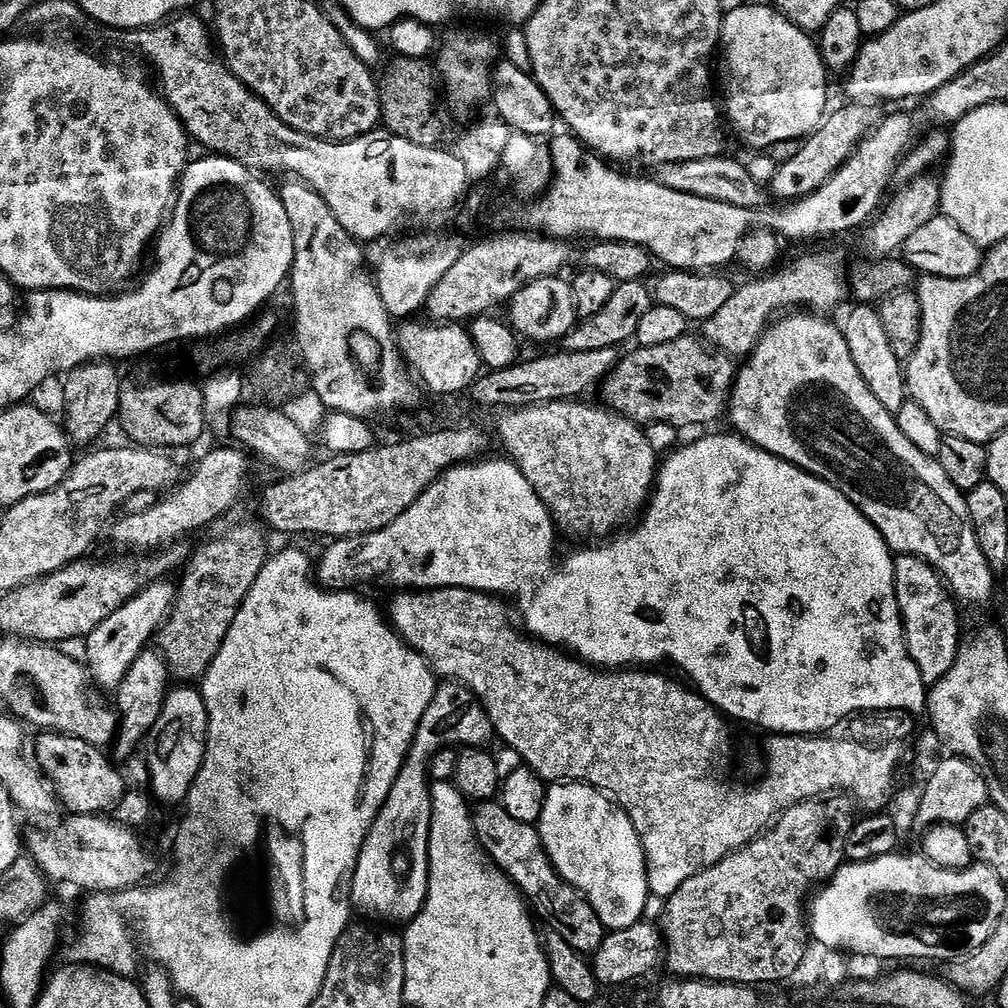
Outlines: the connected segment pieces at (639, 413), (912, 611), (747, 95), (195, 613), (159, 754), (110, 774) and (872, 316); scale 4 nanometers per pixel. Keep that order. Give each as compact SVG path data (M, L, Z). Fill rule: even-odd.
M689 334L674 342L665 342L662 346L636 346L629 356L621 355L616 367L602 381L603 403L619 416L624 416L641 426L673 424L676 428L696 428L699 424L714 423L723 412L725 415L729 411L738 364L727 352L713 348L699 335L696 336Z
M923 556L895 557L896 597L900 616L904 620L904 637L908 642L908 653L918 666L925 685L937 684L954 666L960 653L960 612L958 601L952 595L945 579L928 564Z
M747 2L738 9L730 9L724 17L724 29L720 31L720 42L722 45L722 56L724 52L724 88L722 84L722 100L726 105L726 120L729 125L736 127L736 132L749 144L754 150L768 150L771 144L784 144L787 140L803 141L805 138L812 136L824 123L829 115L828 108L828 78L830 72L825 67L823 56L820 53L819 43L809 33L804 32L794 22L790 21L783 13L776 10L775 7L767 8L764 4L753 4Z
M236 512L227 515L219 521L214 530L220 536L213 538L209 544L204 544L200 549L191 553L190 559L183 569L184 577L178 580L176 599L169 612L167 620L160 626L160 631L154 636L154 644L173 677L180 682L196 682L208 671L214 658L220 653L220 647L224 644L226 634L242 606L242 602L248 596L248 591L254 586L258 574L262 570L264 561L270 555L268 540L264 537L265 527L259 523L241 522Z
M196 686L176 687L173 687L164 698L160 717L158 722L154 722L150 733L150 743L152 742L152 745L148 748L148 780L152 783L150 792L157 801L160 799L164 804L187 801L188 791L202 766L204 755L206 754L206 746L208 745L208 715L206 714L203 691Z
M51 730L39 733L36 740L36 756L34 758L44 775L50 779L56 787L59 805L68 810L69 815L99 815L113 809L128 790L123 776L112 767L108 755L103 749L94 747L92 743L84 742L73 736L64 735Z
M858 304L851 312L848 320L843 321L842 331L853 355L854 364L858 368L873 391L878 402L885 406L888 412L896 414L908 401L907 377L903 361L898 359L886 334L879 311L870 304Z

